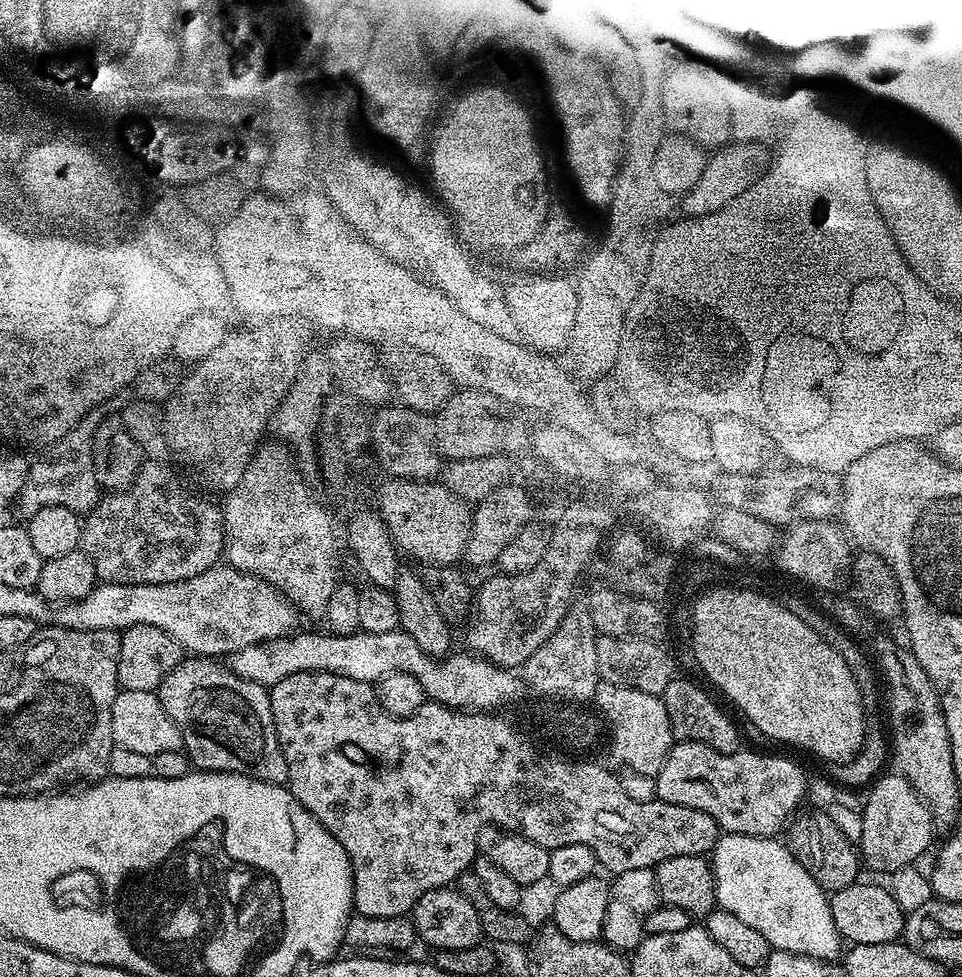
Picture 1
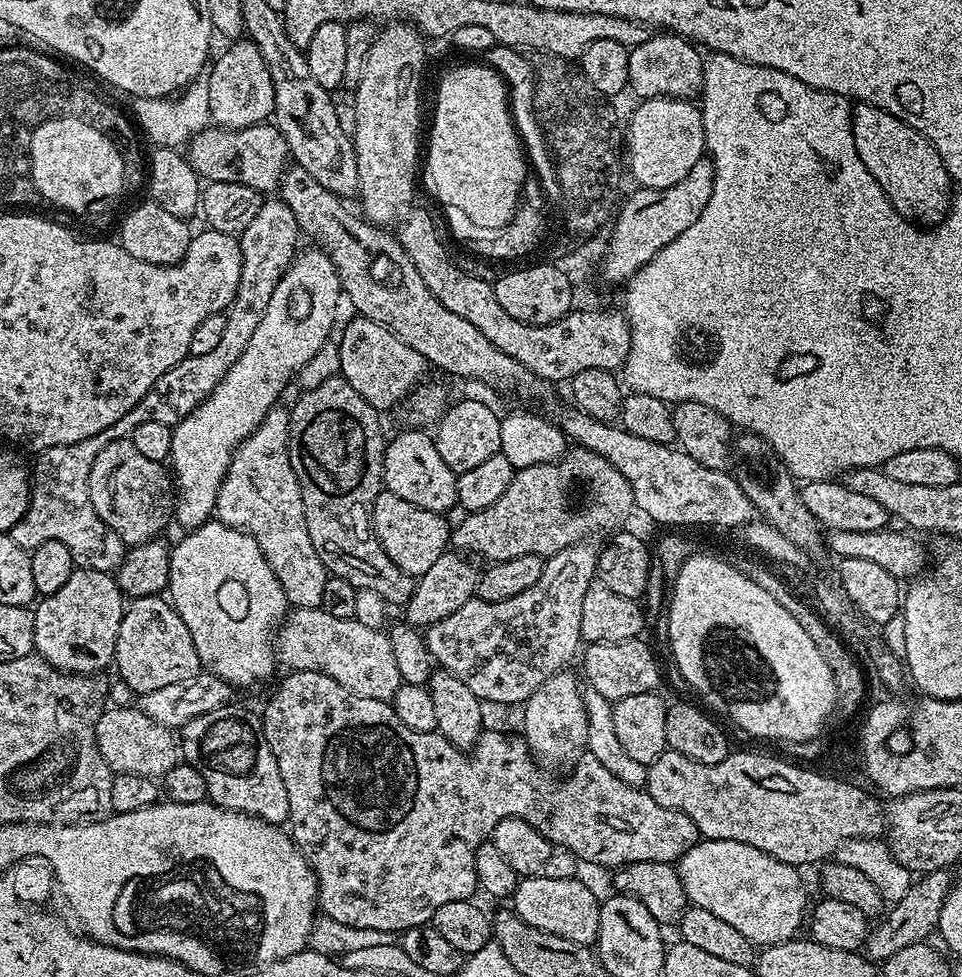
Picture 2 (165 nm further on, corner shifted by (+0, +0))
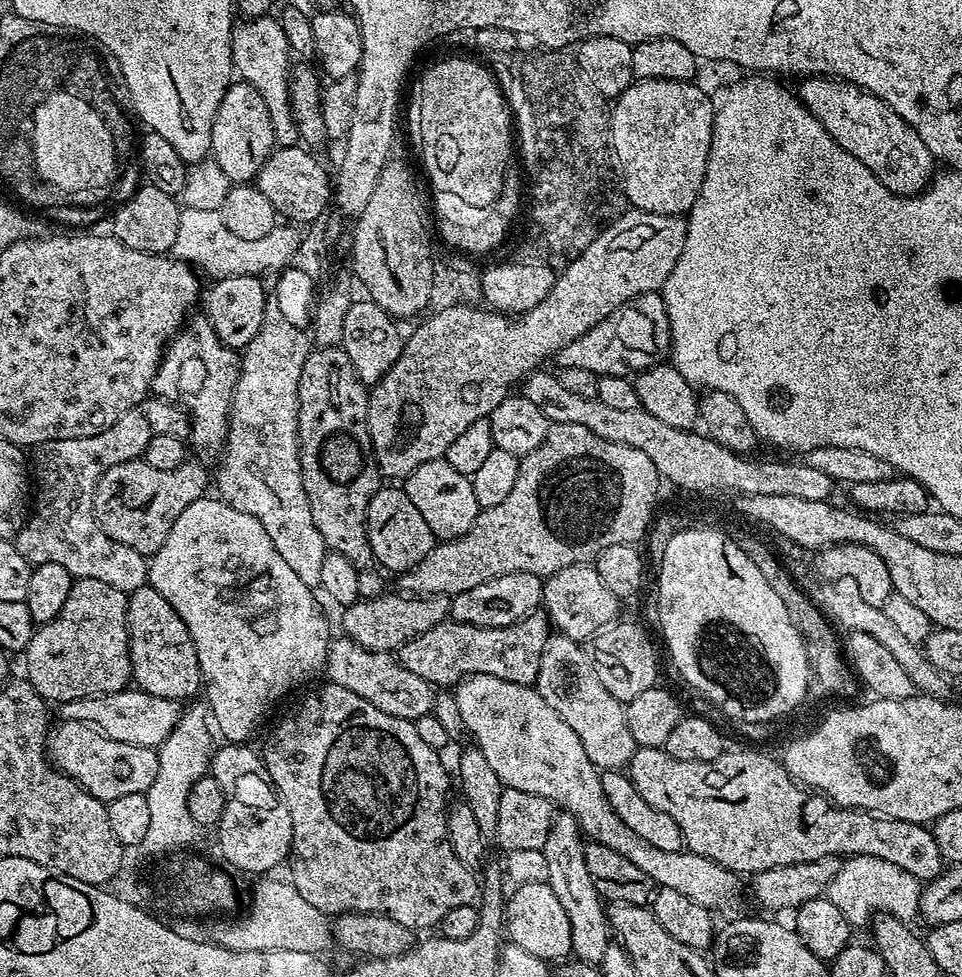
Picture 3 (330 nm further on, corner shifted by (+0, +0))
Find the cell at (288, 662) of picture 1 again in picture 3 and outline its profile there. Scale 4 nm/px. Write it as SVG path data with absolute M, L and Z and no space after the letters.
M129 686L123 692L106 694L105 696L87 696L77 700L65 700L59 705L60 720L86 722L93 728L106 734L114 742L130 742L130 746L146 746L159 749L166 738L180 721L182 704L179 700L158 698L154 694L141 692L135 686Z

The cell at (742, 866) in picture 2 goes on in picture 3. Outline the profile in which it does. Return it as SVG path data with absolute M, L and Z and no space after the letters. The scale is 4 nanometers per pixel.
M478 674L455 685L454 695L458 702L458 711L462 714L465 733L476 739L473 740L475 745L480 748L486 762L490 762L490 768L498 774L504 788L522 790L526 794L538 794L552 801L553 805L566 809L580 823L580 829L589 841L622 854L622 858L634 862L638 870L645 872L652 879L653 885L679 890L698 906L716 910L719 904L728 904L739 894L741 877L737 873L729 868L723 868L710 858L702 858L702 854L694 854L687 850L658 850L658 846L650 846L646 838L634 834L634 830L630 830L630 826L626 826L626 822L622 822L622 818L614 814L614 806L610 806L602 790L601 769L595 768L590 758L586 758L586 750L582 750L578 734L574 734L574 730L570 730L570 726L562 722L562 714L558 714L558 710L553 710L547 704L546 698L542 698L542 694L536 692L535 687L518 682L506 682L502 678L494 678L488 674Z

